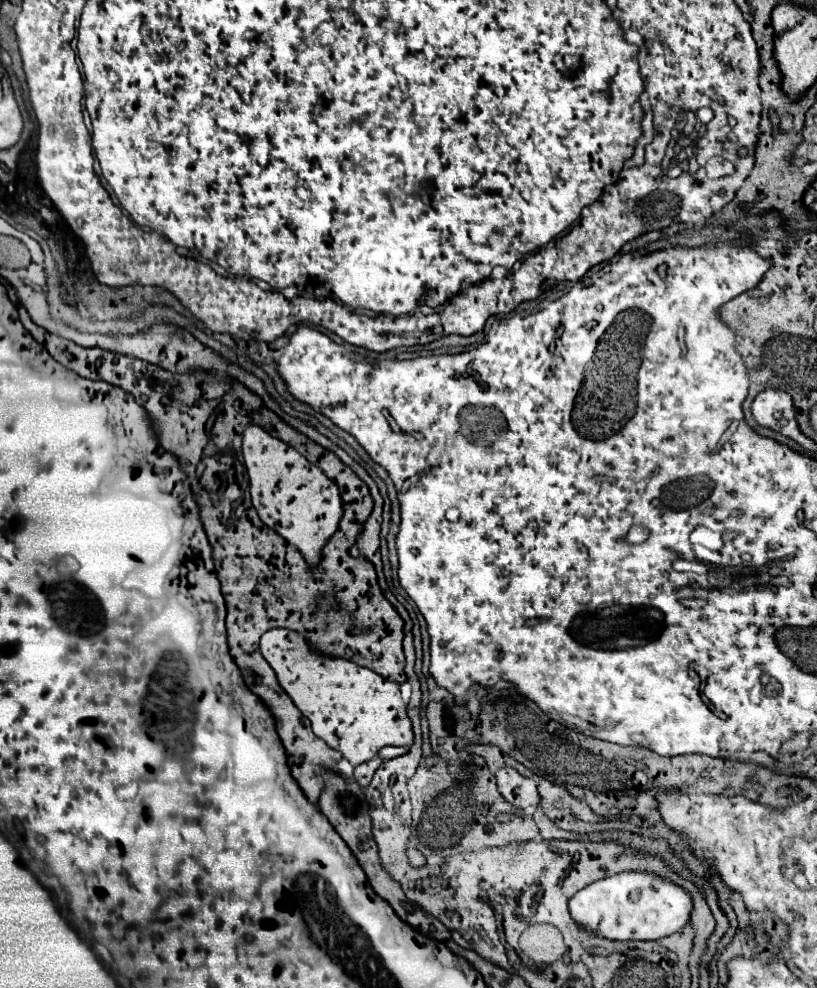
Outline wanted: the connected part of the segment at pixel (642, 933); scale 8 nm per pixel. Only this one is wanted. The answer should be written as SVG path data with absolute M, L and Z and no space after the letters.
M622 872L582 888L568 902L568 908L572 920L580 924L580 928L606 940L658 940L678 932L684 928L684 924L688 924L692 898L680 886L674 886L654 874Z

